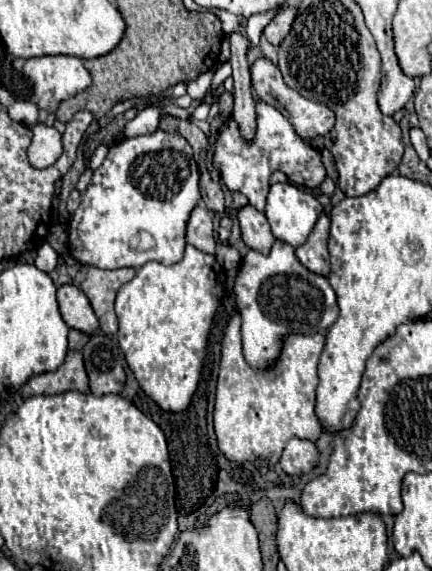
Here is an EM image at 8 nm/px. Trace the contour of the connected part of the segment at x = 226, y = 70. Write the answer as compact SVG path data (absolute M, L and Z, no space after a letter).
M229 61L224 62L221 67L215 73L214 78L212 80L211 89L209 89L208 93L214 91L219 84L224 82L228 77L232 75L232 67Z

